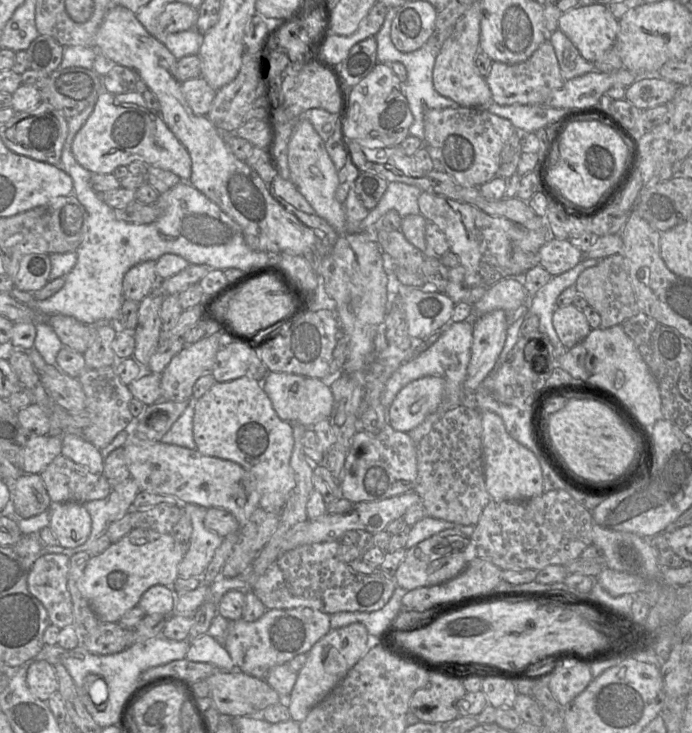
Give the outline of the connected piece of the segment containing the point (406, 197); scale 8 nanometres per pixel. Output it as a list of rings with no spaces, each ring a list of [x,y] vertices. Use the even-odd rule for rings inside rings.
[[[389,182],[377,206],[369,211],[360,224],[360,232],[373,232],[390,210],[397,211],[401,218],[420,214],[418,197],[421,192],[419,188],[409,184]]]

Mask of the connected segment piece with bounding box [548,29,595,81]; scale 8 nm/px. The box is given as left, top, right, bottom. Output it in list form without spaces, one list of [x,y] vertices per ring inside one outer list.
[[[559,29],[548,35],[565,81],[582,76],[594,69],[593,63],[587,61],[571,40]]]

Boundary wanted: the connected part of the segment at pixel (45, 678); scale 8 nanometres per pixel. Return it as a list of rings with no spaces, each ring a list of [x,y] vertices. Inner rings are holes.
[[[45,660],[33,661],[29,665],[26,682],[30,692],[43,701],[47,701],[59,689],[56,670]]]

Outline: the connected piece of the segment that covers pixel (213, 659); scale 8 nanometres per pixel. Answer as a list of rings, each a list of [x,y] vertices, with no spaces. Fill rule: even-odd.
[[[203,634],[190,642],[186,653],[188,660],[193,662],[210,663],[220,671],[231,671],[236,666],[224,646],[209,634]]]

